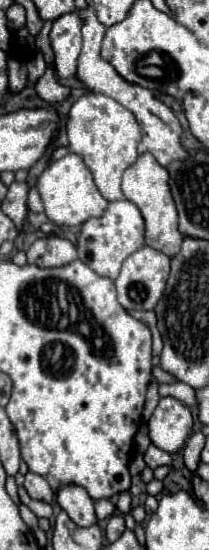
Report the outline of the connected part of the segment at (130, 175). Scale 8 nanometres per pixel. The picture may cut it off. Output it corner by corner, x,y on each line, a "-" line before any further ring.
144,152
138,156
138,160
132,166
124,170
122,192
124,192
124,198
134,202
144,216
146,244
150,244
150,248
158,248
160,252
166,252
166,256
174,256
174,252
178,252
182,244
182,234
178,232
178,212
176,212
176,204
174,204
168,180
170,180
168,170
160,166
150,152

